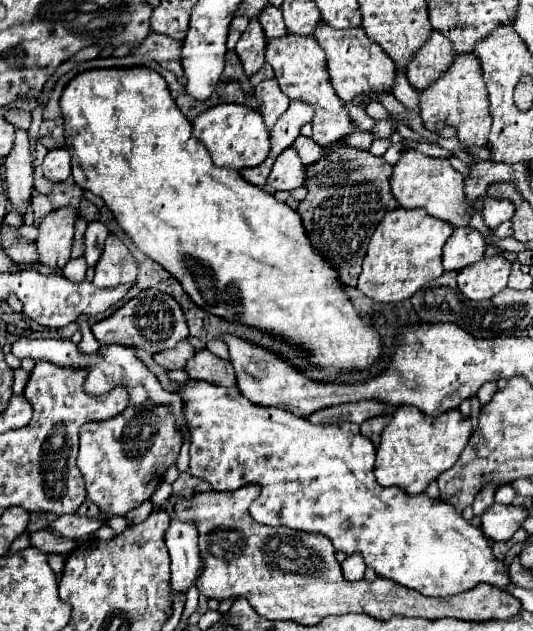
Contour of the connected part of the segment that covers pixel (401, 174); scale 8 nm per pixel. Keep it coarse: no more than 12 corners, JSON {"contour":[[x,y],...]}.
{"contour":[[405,151],[393,167],[401,207],[453,227],[477,209],[447,159]]}

